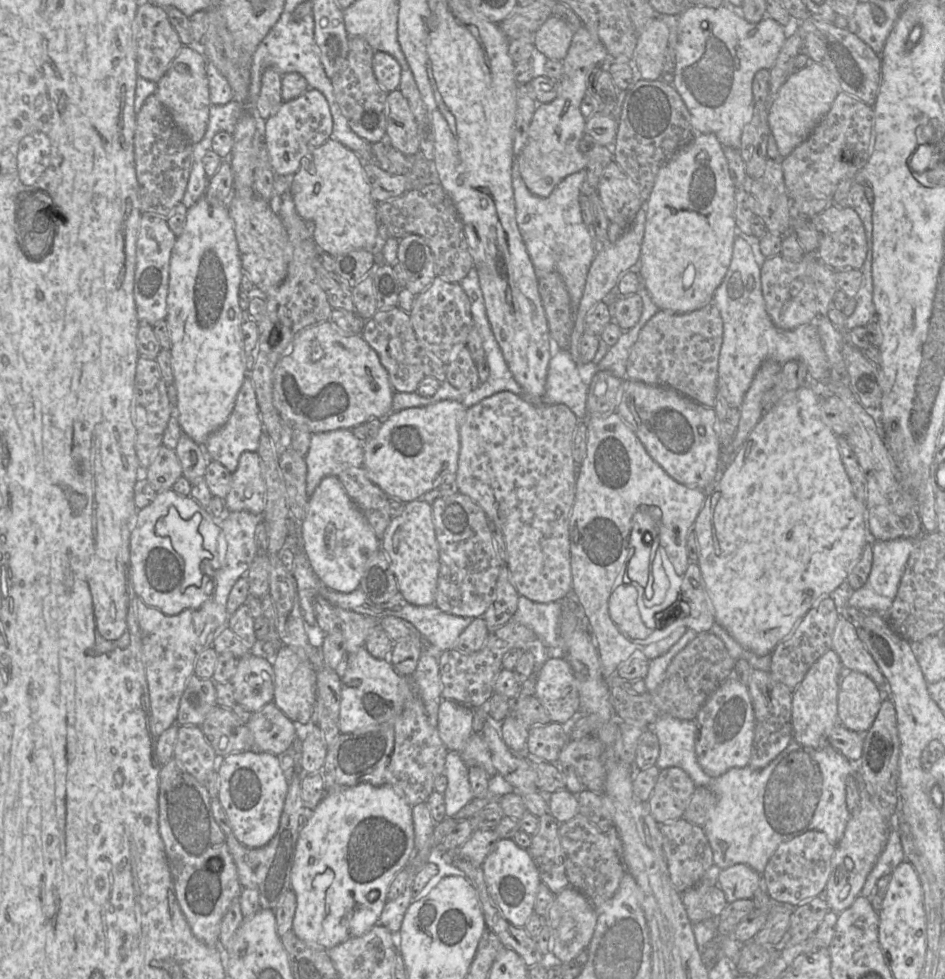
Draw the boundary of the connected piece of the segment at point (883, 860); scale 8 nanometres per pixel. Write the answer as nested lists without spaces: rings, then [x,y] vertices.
[[[893,828],[889,833],[885,847],[865,880],[860,895],[869,899],[878,879],[883,875],[891,874],[903,861],[905,861],[905,856],[900,836],[898,831]]]

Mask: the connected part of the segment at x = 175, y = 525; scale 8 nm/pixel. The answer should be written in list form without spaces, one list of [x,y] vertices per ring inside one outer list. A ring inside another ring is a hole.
[[[170,506],[168,514],[156,526],[156,532],[168,536],[173,548],[180,554],[185,563],[185,577],[182,590],[190,585],[202,586],[204,573],[201,563],[212,559],[213,555],[203,548],[203,537],[198,531],[202,515],[195,513],[189,519],[183,519],[174,506]]]

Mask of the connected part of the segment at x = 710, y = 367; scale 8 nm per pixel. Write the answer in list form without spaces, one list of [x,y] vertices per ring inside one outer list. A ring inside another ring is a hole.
[[[712,300],[688,313],[659,310],[642,327],[631,348],[626,377],[648,385],[668,386],[703,406],[713,408],[722,340],[723,321]]]

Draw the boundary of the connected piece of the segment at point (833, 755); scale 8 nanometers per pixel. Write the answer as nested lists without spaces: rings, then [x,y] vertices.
[[[662,714],[649,728],[657,736],[660,746],[654,765],[660,770],[669,767],[681,768],[689,775],[696,787],[706,786],[716,795],[716,806],[702,826],[711,846],[713,863],[716,867],[724,869],[742,863],[761,874],[782,842],[810,830],[823,832],[831,844],[835,846],[838,844],[850,818],[845,800],[846,779],[850,774],[855,774],[855,763],[847,760],[831,745],[815,749],[792,739],[788,747],[762,769],[752,769],[749,766],[736,767],[717,777],[710,777],[703,771],[697,760],[695,743],[698,732],[684,733],[685,729],[691,728],[690,724],[681,725],[672,718],[673,716]]]

